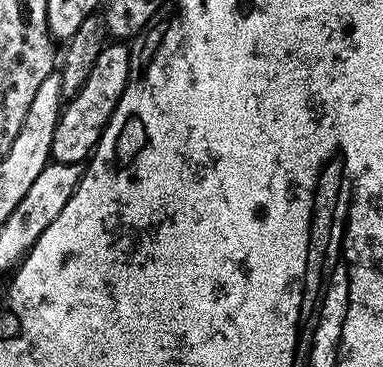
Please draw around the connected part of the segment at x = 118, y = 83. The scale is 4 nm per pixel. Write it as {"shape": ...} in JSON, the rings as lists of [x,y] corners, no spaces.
{"shape":[[[106,43],[102,46],[95,67],[91,67],[91,75],[87,75],[87,83],[83,83],[77,94],[64,102],[61,118],[55,127],[55,139],[51,139],[53,161],[72,165],[88,162],[127,87],[132,58],[128,44]]]}

